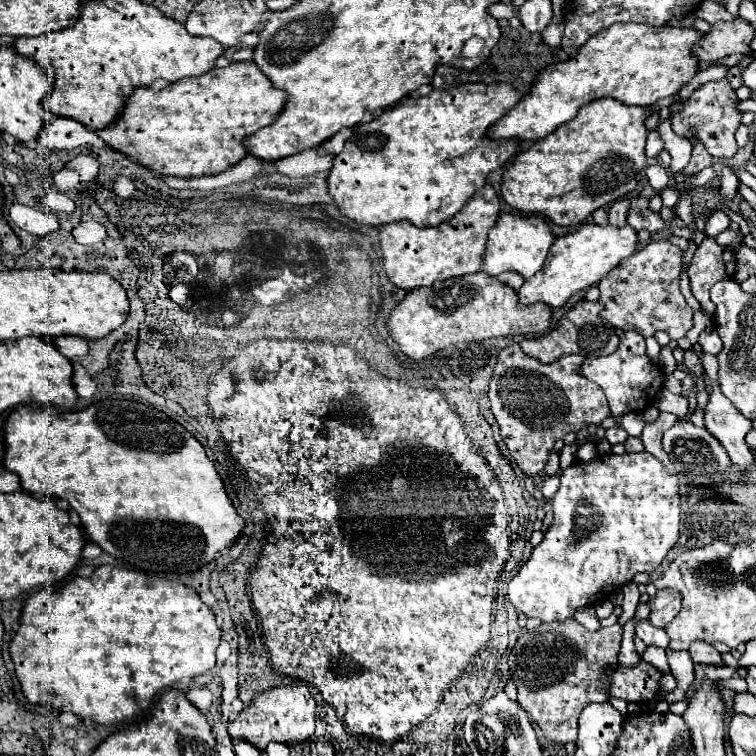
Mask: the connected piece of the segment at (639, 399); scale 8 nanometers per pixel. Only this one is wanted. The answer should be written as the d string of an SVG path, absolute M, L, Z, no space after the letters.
M625 331L619 337L619 347L615 353L607 357L585 359L581 371L587 379L595 381L605 391L613 415L647 409L663 385L663 371L657 365L651 365L649 359L645 357L645 339L639 337L639 333L631 333L631 331Z

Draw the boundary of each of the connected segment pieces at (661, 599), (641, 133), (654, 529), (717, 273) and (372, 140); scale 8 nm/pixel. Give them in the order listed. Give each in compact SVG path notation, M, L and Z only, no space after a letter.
M659 589L649 599L649 605L651 605L649 621L655 627L663 627L675 617L675 613L679 613L679 609L681 609L681 593L675 591L675 589Z
M611 97L591 101L591 105L583 105L575 119L549 133L545 139L535 141L527 151L521 151L515 157L513 165L503 171L503 199L507 201L507 205L519 211L541 213L561 227L575 227L583 223L595 209L605 207L617 201L619 197L625 197L637 187L637 175L647 165L645 121L653 111L659 111L663 107L663 101L657 101L653 107L629 107Z
M641 451L641 453L623 453L623 455L603 455L595 461L573 461L567 469L561 471L561 485L559 491L553 497L553 523L549 527L549 531L545 533L545 539L533 549L531 559L519 569L519 573L509 581L509 603L515 607L517 613L523 613L529 619L539 619L541 623L563 623L567 617L573 617L575 611L579 607L585 605L593 605L601 599L607 599L609 595L613 595L615 591L619 591L625 583L629 583L633 579L635 573L641 571L655 571L659 567L659 563L665 559L667 551L677 543L679 539L679 479L677 475L671 475L651 453Z
M705 237L703 243L697 247L687 273L691 279L691 291L701 303L701 311L709 319L715 317L715 305L709 299L709 289L723 279L733 279L735 267L737 261L733 249L717 245L713 237Z
M465 83L449 89L433 89L425 97L409 97L387 109L371 123L355 129L345 149L335 157L329 173L329 193L337 207L357 223L381 227L393 221L409 219L415 227L437 227L453 217L475 191L487 183L487 175L501 169L521 151L521 139L493 139L487 131L497 123L519 99L525 97L513 83Z

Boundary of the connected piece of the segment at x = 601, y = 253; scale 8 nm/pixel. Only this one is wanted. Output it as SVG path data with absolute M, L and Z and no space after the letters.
M597 223L581 225L579 229L555 239L543 269L535 273L535 277L527 279L523 287L517 291L519 301L523 305L541 301L553 309L563 307L571 295L597 285L611 269L615 269L621 263L621 259L633 255L637 251L637 241L637 231L631 225L625 225L621 229Z

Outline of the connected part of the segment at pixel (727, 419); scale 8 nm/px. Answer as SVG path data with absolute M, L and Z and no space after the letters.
M701 351L699 359L703 363L705 373L713 381L713 393L705 407L705 427L709 433L719 437L719 441L723 441L723 447L727 449L731 461L741 471L747 471L747 467L755 459L751 449L745 443L745 435L751 429L751 421L735 405L731 405L731 401L727 401L727 397L723 397L723 393L719 393L715 357Z

